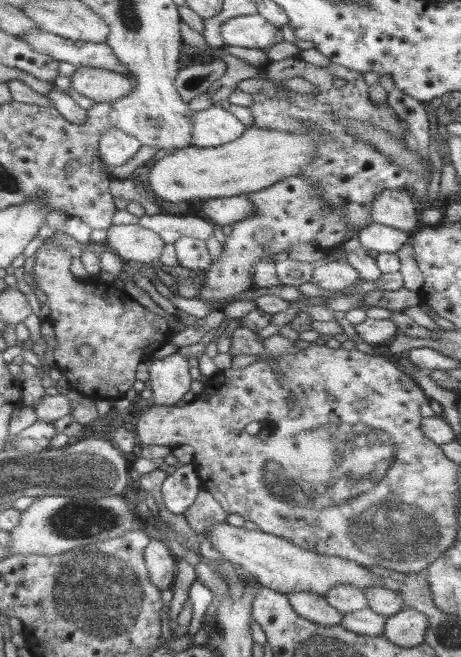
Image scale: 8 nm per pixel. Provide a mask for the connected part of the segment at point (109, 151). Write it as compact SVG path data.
M117 128L103 132L98 141L99 158L108 167L126 164L140 150L140 142L134 136L126 134Z

